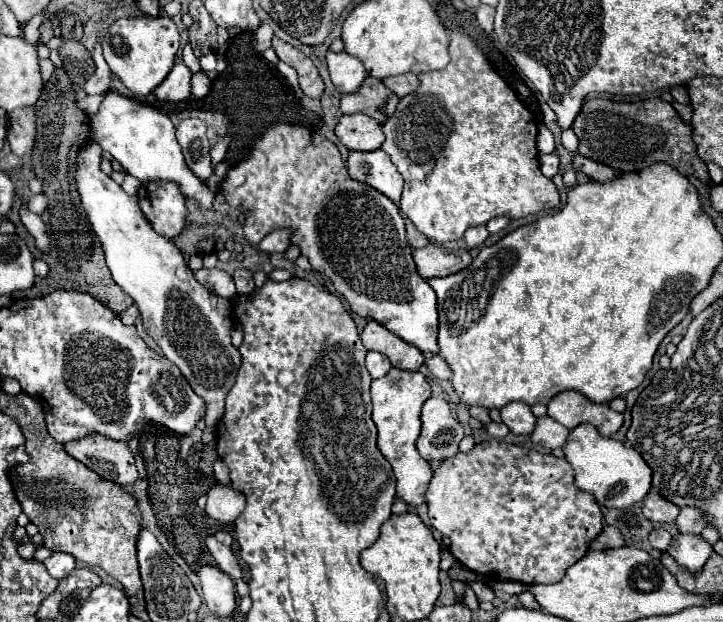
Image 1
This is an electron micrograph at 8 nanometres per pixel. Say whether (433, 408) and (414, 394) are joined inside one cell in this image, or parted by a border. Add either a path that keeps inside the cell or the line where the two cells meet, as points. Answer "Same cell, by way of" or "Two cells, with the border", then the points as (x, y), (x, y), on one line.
Two cells, with the border (430, 463), (419, 454), (416, 441), (420, 436), (422, 428), (421, 412), (423, 404), (434, 393)

